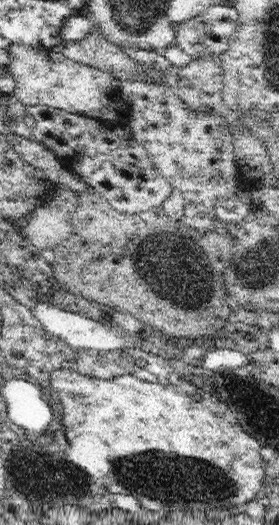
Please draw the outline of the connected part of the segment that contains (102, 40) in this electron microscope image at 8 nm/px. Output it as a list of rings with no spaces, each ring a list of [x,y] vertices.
[[[95,25],[79,40],[59,47],[63,55],[86,67],[102,67],[110,70],[117,79],[132,79],[135,65],[120,48],[113,46]]]

